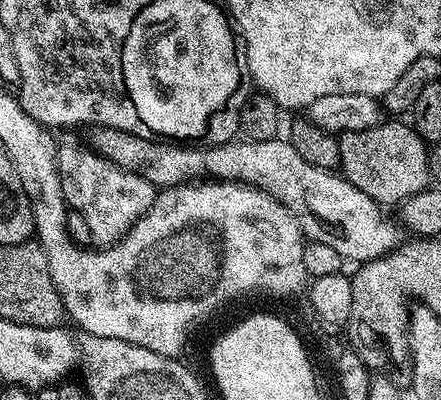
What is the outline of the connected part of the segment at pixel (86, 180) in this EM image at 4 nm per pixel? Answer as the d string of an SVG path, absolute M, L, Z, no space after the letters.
M78 142L58 146L58 171L62 177L62 195L73 213L84 216L95 247L114 246L150 211L156 187L145 176L125 170L102 153L82 150Z

